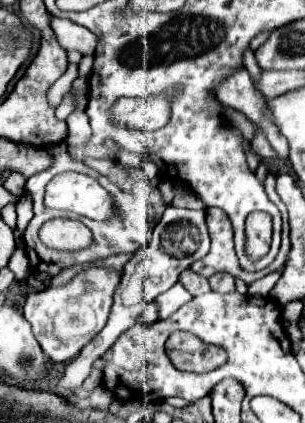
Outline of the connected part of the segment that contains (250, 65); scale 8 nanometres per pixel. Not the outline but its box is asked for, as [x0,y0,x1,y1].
[243,47,261,77]

